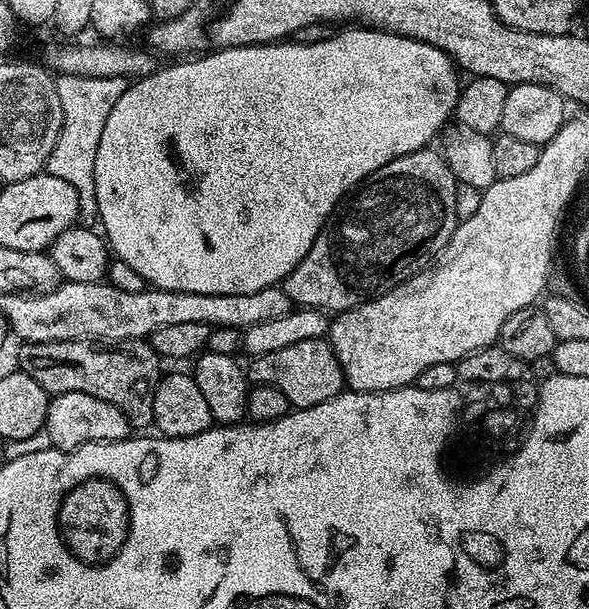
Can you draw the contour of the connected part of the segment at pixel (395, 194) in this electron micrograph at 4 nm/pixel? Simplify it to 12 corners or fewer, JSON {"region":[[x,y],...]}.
{"region":[[433,148],[371,172],[285,277],[294,307],[354,310],[457,230]]}

